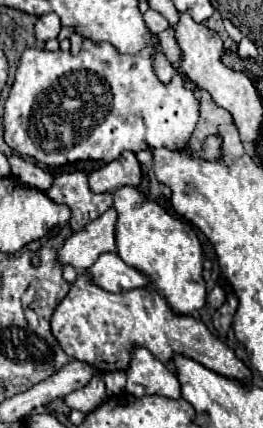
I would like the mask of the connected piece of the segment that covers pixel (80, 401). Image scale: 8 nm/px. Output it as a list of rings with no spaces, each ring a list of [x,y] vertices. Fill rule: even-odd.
[[[95,374],[87,386],[65,396],[65,404],[71,410],[79,410],[79,412],[89,412],[99,404],[103,404],[105,400],[107,400],[107,388],[101,374]]]

